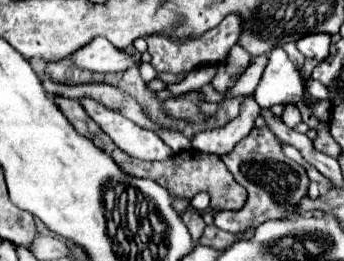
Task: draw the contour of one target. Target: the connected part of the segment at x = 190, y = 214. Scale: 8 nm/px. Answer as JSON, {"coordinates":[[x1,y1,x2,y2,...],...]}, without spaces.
{"coordinates":[[187,208,183,212,183,220,185,220,185,224,187,224,193,240,199,240,201,234,203,234,203,230,205,230,205,222,203,222,201,212,197,212,195,208]]}

